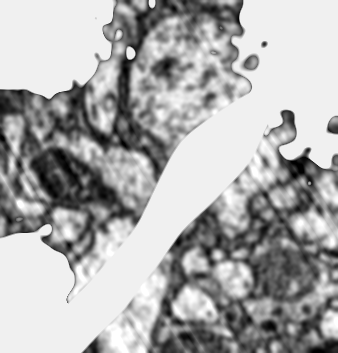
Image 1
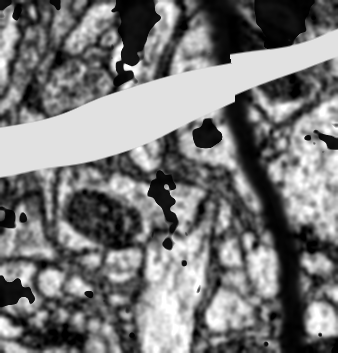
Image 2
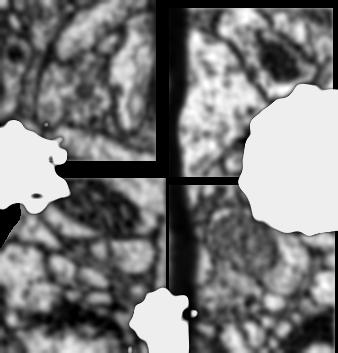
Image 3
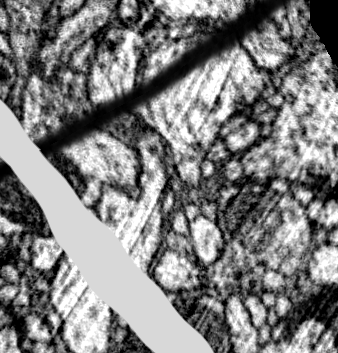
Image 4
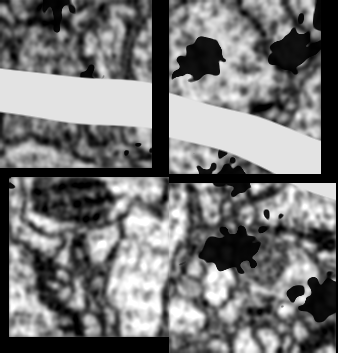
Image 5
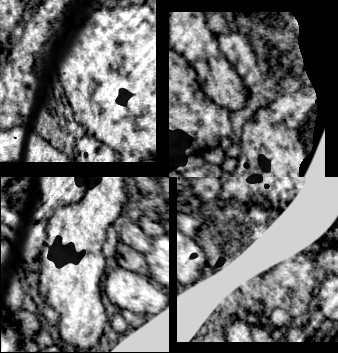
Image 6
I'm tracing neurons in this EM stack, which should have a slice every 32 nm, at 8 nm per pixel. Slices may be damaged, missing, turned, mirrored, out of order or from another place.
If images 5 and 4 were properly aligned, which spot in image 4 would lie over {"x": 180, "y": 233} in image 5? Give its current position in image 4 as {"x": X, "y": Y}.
{"x": 163, "y": 189}

